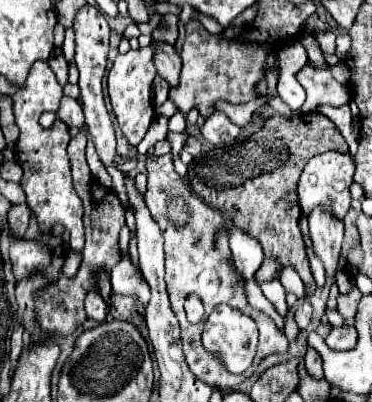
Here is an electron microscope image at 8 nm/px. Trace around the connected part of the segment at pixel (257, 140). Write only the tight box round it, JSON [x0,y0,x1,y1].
[187,112,349,282]

